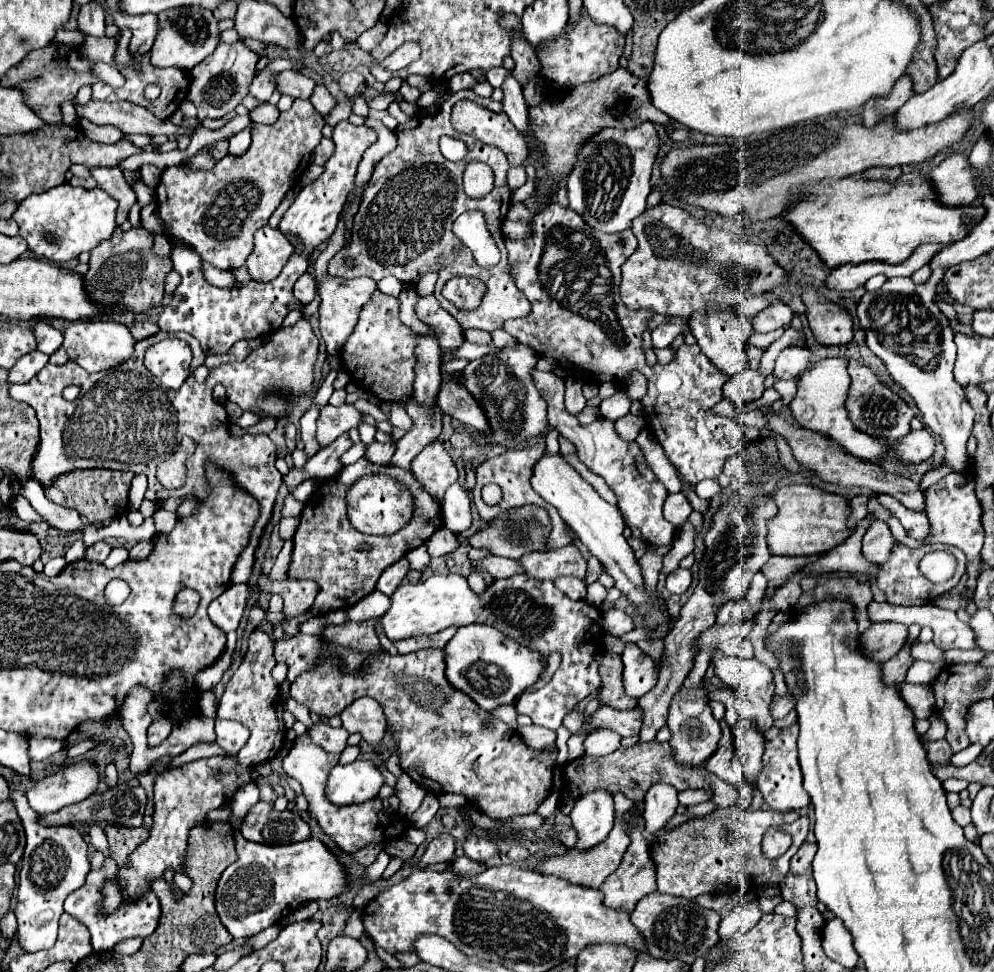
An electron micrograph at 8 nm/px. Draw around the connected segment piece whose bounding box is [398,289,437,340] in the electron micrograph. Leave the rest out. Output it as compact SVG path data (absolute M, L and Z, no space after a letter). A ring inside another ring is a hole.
M402 289L398 299L400 300L400 320L409 326L411 330L419 332L419 334L425 334L425 336L431 336L433 340L437 340L435 336L435 330L433 328L427 328L427 324L423 324L417 316L415 316L415 304L417 304L417 293L415 289Z

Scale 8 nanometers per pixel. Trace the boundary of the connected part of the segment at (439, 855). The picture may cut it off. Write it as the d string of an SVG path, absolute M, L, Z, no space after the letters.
M443 832L429 842L419 864L427 866L427 864L437 864L437 862L447 862L447 860L453 860L453 854L455 854L455 838Z

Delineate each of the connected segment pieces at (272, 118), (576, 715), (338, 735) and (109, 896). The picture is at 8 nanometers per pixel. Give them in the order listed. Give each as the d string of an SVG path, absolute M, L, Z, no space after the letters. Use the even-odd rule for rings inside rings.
M265 102L265 104L257 106L255 110L251 110L251 112L249 112L249 116L251 116L251 120L253 120L253 122L273 124L273 122L277 122L277 118L279 118L279 108L277 108L277 106L273 106L273 104L269 104L269 102Z
M569 712L569 714L565 716L565 720L563 720L563 726L565 726L571 734L579 732L581 726L583 726L583 714L581 714L581 712Z
M319 722L319 724L313 724L311 728L307 728L307 734L309 738L319 744L323 750L327 752L337 752L341 754L347 746L347 730L343 726L339 728L333 728L329 726L327 722Z
M107 878L107 880L103 882L101 894L103 894L103 900L105 900L105 904L101 904L101 912L105 912L105 916L109 916L109 914L113 914L113 912L119 908L119 904L121 904L121 894L115 892L115 880Z

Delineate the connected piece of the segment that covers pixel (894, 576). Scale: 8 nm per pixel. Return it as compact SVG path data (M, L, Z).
M899 542L895 544L893 556L889 558L889 562L883 564L883 570L881 570L879 576L877 576L877 586L885 592L887 602L891 602L891 604L901 604L901 606L927 604L927 602L933 602L935 598L939 598L943 592L947 592L947 590L951 590L951 588L957 586L959 578L961 578L963 572L965 572L965 562L967 562L965 556L963 556L963 552L959 552L959 548L949 548L949 552L957 558L957 572L955 572L955 576L953 576L951 580L947 580L947 582L943 582L943 584L933 584L933 582L929 582L929 580L919 572L919 560L921 560L929 550L931 550L929 544L927 544L927 546L921 546L921 548L909 548L909 546L899 544Z

